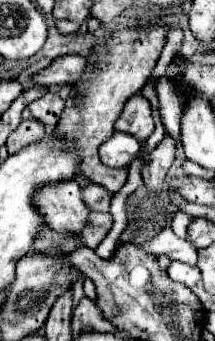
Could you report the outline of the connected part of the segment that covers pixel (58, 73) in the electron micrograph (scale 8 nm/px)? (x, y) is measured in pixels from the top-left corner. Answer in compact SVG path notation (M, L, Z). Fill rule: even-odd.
M67 54L67 56L59 56L55 58L47 68L39 70L31 82L39 84L39 86L53 86L53 84L73 84L79 74L83 74L87 66L87 60L83 56L75 56L75 54Z

